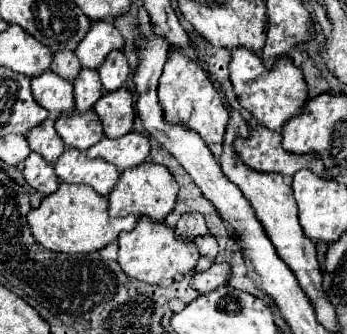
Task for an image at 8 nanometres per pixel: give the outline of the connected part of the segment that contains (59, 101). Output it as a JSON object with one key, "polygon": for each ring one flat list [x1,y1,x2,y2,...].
{"polygon":[[44,71,32,79,32,95,44,109,50,111,52,117,66,115,74,109,72,83,52,71]]}

